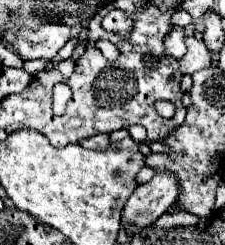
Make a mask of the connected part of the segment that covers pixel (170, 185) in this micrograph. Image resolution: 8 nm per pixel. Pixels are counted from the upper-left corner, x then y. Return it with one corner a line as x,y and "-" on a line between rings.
156,172
146,184
140,184
122,210
122,224
150,226
178,198
178,176
172,172

